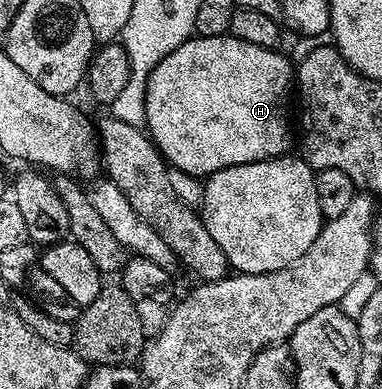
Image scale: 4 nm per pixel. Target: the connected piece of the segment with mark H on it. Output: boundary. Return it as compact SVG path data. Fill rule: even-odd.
M194 35L175 47L175 51L151 71L145 104L147 132L166 162L172 168L187 171L187 175L204 179L227 167L286 156L290 149L289 117L285 108L295 85L295 65L283 54L275 49L255 47L255 43L243 43L243 39L232 35Z

